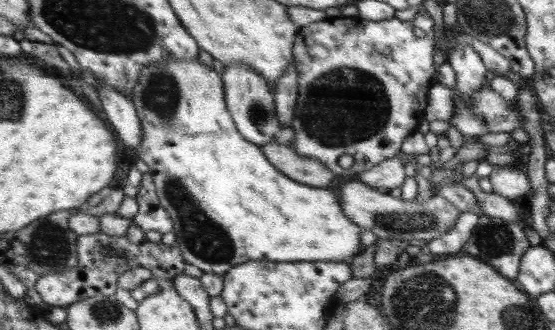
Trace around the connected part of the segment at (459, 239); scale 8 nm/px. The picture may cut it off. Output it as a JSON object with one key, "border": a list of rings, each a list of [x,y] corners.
{"border":[[[473,211],[461,212],[449,231],[435,239],[431,239],[426,246],[432,254],[445,255],[461,252],[464,244],[471,236],[471,231],[477,225],[479,217],[479,214],[473,213]]]}

